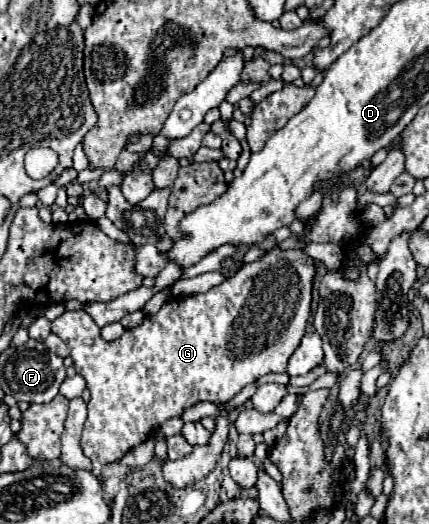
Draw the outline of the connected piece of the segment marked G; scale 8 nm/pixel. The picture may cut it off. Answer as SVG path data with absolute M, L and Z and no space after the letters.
M272 248L258 262L242 266L232 278L210 288L204 294L194 294L178 300L168 300L158 314L148 316L140 326L126 330L118 340L106 342L98 326L84 310L64 312L52 322L52 332L60 336L72 350L76 372L86 380L90 390L88 418L82 430L82 452L100 462L118 462L128 450L142 444L152 428L160 422L180 416L186 406L198 402L228 402L246 384L268 372L284 372L288 358L300 344L310 318L314 262L302 250Z

